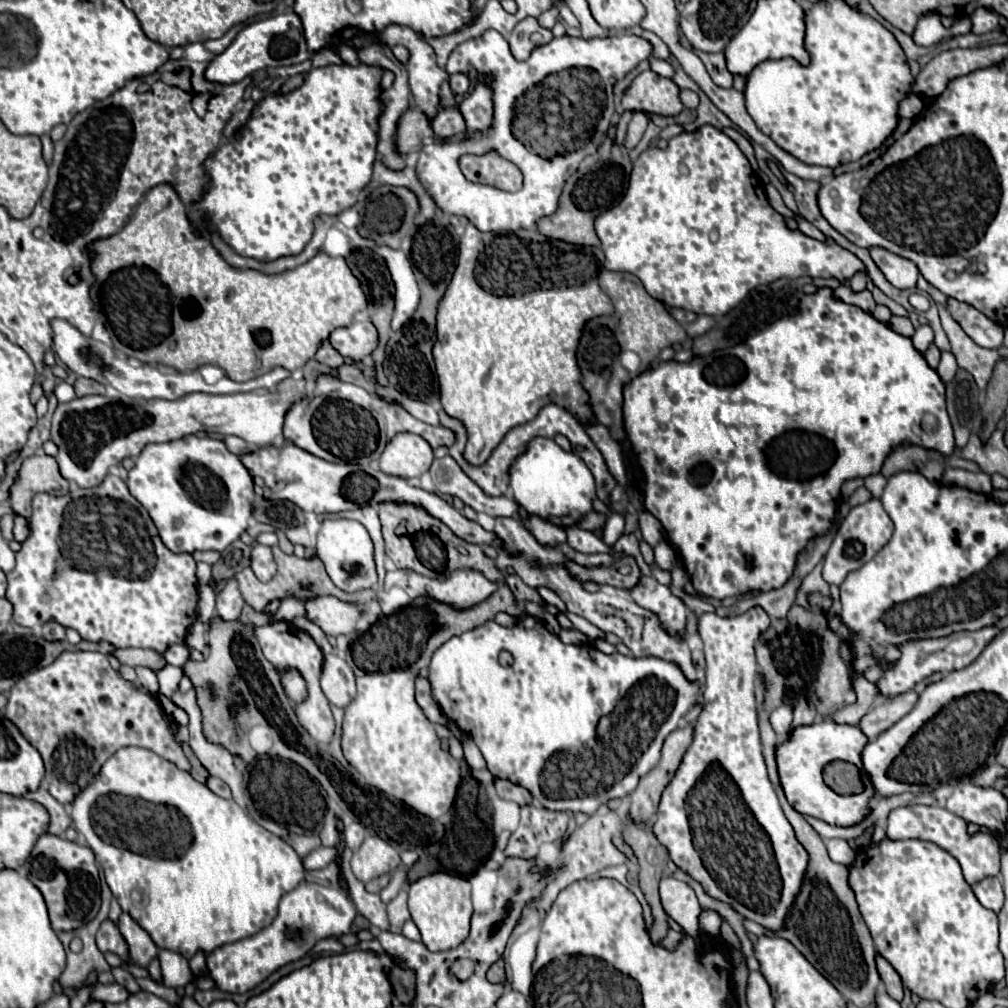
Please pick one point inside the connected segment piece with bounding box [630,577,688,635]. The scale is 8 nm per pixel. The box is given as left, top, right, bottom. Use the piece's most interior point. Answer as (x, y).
(649, 594)

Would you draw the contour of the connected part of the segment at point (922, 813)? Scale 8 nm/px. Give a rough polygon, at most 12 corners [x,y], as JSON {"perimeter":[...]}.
{"perimeter":[[934,805],[898,807],[890,839],[924,839],[970,885],[1000,875],[1000,843]]}

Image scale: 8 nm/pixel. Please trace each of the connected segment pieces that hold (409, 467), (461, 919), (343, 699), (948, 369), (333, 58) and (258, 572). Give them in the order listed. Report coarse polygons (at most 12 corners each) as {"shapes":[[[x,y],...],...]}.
{"shapes":[[[398,433],[380,457],[386,475],[414,479],[432,465],[432,447]],[[430,873],[410,885],[408,909],[430,951],[470,933],[470,881]],[[334,653],[324,657],[320,683],[340,709],[356,697],[350,665]],[[942,353],[936,373],[944,383],[954,379],[958,365],[952,353]],[[320,49],[312,57],[314,67],[342,63],[332,49]],[[268,545],[252,547],[251,568],[262,582],[271,580],[277,565]]]}

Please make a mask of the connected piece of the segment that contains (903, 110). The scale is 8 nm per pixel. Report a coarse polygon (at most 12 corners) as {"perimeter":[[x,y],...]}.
{"perimeter":[[916,95],[900,103],[900,117],[914,117],[924,107]]}

